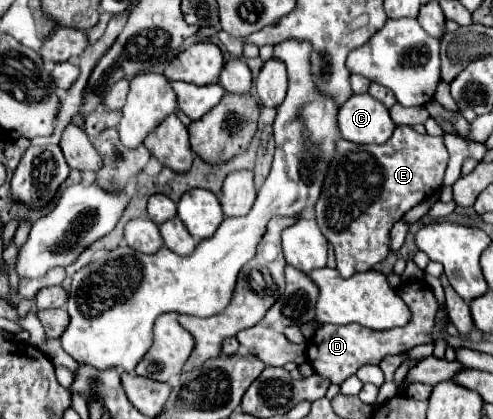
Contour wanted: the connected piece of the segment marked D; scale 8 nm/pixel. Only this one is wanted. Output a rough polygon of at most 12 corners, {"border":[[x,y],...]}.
{"border":[[399,286],[407,326],[321,324],[307,342],[321,378],[341,384],[363,364],[433,342],[437,298]]}

